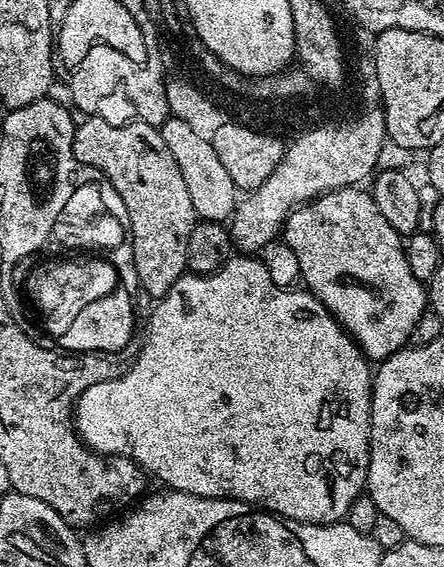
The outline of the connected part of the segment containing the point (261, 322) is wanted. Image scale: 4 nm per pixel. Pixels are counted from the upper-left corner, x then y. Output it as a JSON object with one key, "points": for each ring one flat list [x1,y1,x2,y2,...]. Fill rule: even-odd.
{"points":[[251,254,232,255,216,272,184,274,152,310,143,349,132,362,131,369,124,376,119,374,89,386,89,390,79,396,74,417,75,431,79,433,80,440,96,454,130,456,144,473,164,480,166,487,176,492,212,496,215,500,242,500,244,504,254,504,257,508,274,512,276,516,302,524,340,523,367,487,367,467,371,457,373,368,359,345,336,322,333,313,310,290,302,291,294,292,291,288,275,284,270,270]]}

